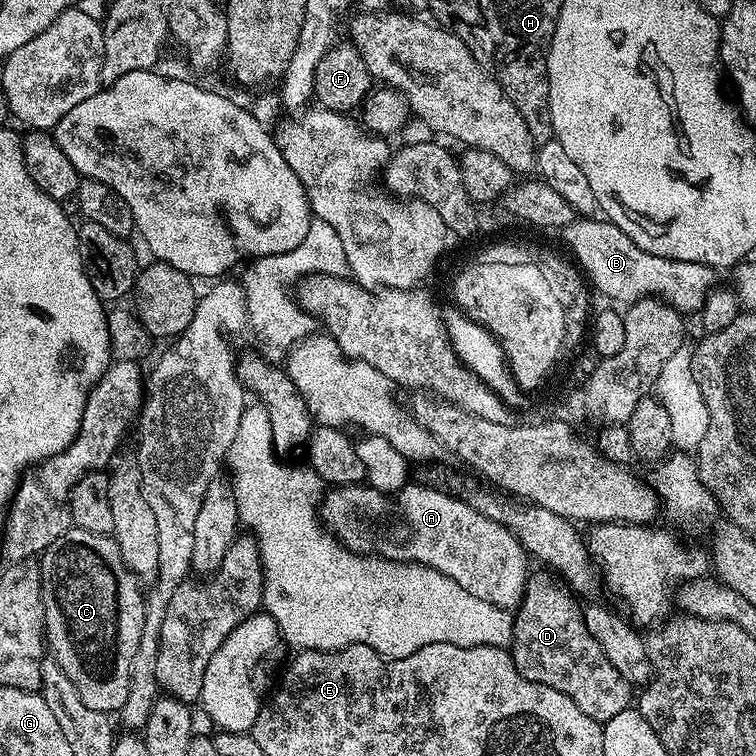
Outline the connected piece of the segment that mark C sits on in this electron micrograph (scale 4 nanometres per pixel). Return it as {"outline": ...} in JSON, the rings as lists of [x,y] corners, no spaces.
{"outline":[[[75,526],[61,531],[60,536],[44,552],[39,553],[40,581],[42,582],[42,606],[44,607],[44,635],[51,659],[62,666],[66,678],[74,682],[82,702],[90,710],[119,713],[130,694],[130,662],[138,651],[144,625],[145,593],[140,593],[141,581],[124,564],[112,536],[95,536]]]}

